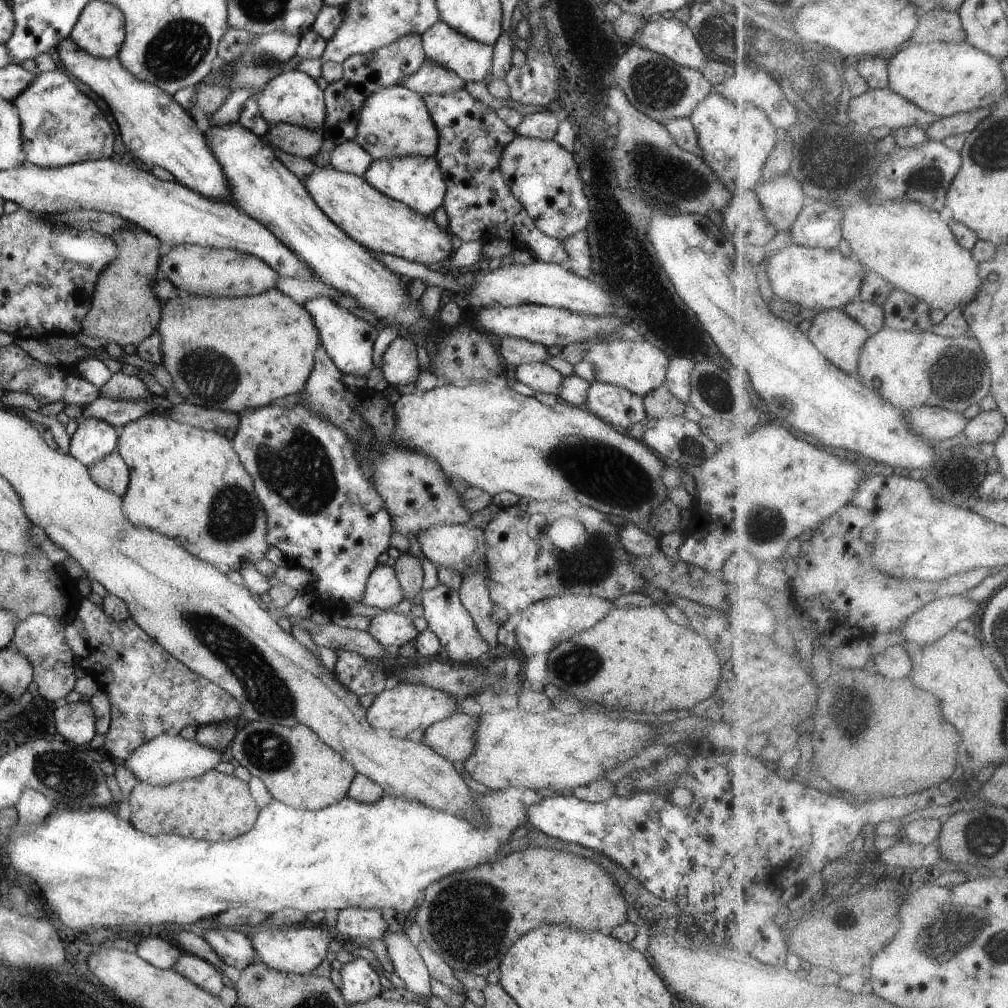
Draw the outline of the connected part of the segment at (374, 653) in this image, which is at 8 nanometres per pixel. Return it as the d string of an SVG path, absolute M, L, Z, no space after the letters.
M310 618L305 622L311 639L318 647L326 646L336 652L352 651L367 659L382 659L386 656L387 648L372 637L368 631L340 627L332 621L328 626L314 626Z

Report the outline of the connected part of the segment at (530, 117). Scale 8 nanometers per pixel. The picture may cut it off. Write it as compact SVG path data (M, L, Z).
M547 108L543 112L536 112L523 116L520 121L516 134L533 139L542 139L552 141L556 132L558 132L558 124L562 117Z

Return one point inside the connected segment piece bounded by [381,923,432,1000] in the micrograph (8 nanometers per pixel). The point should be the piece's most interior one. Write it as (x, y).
(408, 964)

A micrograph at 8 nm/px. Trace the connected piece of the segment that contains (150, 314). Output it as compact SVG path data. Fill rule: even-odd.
M138 226L122 227L109 236L117 244L115 261L100 271L96 281L88 314L81 322L81 335L88 338L108 338L121 347L137 345L157 326L161 317L161 304L155 297L153 286L161 277L159 262L163 245L152 233Z

